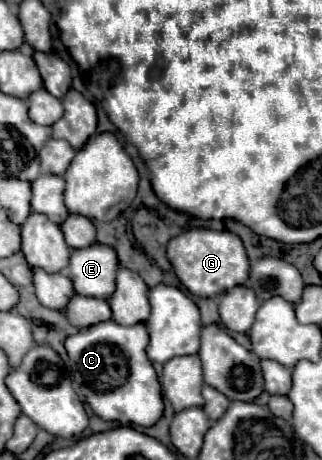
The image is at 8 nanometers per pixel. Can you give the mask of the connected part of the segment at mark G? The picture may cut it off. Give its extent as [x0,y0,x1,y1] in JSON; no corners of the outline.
[168,229,248,297]

